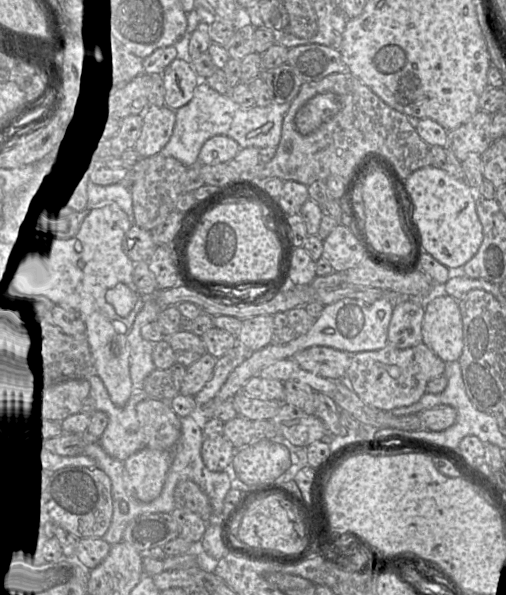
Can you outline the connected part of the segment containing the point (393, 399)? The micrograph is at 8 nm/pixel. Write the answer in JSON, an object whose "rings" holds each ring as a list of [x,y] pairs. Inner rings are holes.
{"rings":[[[424,343],[417,346],[398,349],[387,345],[375,351],[363,351],[351,355],[351,362],[345,374],[345,381],[358,397],[367,405],[384,411],[410,406],[426,394],[426,386],[431,380],[445,373],[446,363],[442,361]]]}

